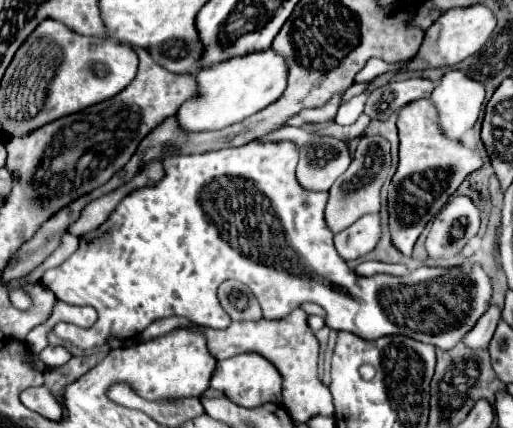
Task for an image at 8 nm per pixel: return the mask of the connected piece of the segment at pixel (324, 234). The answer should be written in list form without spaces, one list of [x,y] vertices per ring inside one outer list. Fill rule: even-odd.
[[[251,141],[243,147],[233,147],[233,149],[221,149],[221,151],[211,151],[211,153],[201,153],[201,155],[167,155],[163,159],[163,167],[165,167],[165,177],[155,185],[155,187],[145,187],[145,189],[137,189],[131,195],[127,195],[117,211],[109,217],[109,221],[105,225],[101,225],[95,233],[91,233],[91,241],[87,241],[85,237],[81,237],[79,249],[59,267],[45,271],[45,275],[41,277],[41,283],[45,283],[57,299],[67,301],[69,305],[91,305],[99,319],[95,325],[91,325],[89,329],[79,329],[75,325],[69,323],[57,323],[53,327],[53,331],[57,333],[57,337],[61,337],[63,341],[71,341],[73,345],[81,347],[81,349],[91,349],[91,347],[99,347],[107,343],[107,337],[119,337],[119,339],[127,339],[127,337],[139,337],[141,331],[151,325],[157,319],[163,317],[185,317],[197,325],[203,327],[211,327],[211,329],[225,329],[229,327],[229,315],[225,313],[225,309],[221,307],[219,299],[217,299],[217,287],[227,281],[227,279],[235,279],[245,283],[253,295],[257,295],[261,309],[263,309],[263,317],[265,319],[281,319],[287,313],[291,313],[295,307],[299,307],[305,301],[317,303],[325,309],[327,317],[329,317],[329,327],[335,331],[349,331],[355,333],[357,337],[365,339],[365,341],[373,341],[379,337],[387,337],[387,335],[405,335],[409,339],[433,345],[437,349],[449,351],[453,349],[479,321],[479,317],[487,311],[489,307],[489,299],[491,299],[491,279],[489,275],[483,271],[483,267],[479,263],[471,263],[465,261],[459,267],[429,267],[423,265],[403,277],[393,277],[393,275],[371,275],[371,277],[359,277],[341,257],[337,257],[335,249],[333,249],[333,233],[325,223],[323,217],[323,209],[327,203],[327,193],[313,193],[303,189],[297,179],[295,179],[295,167],[297,167],[297,147],[293,143],[277,143],[277,145],[261,145],[257,141]]]

